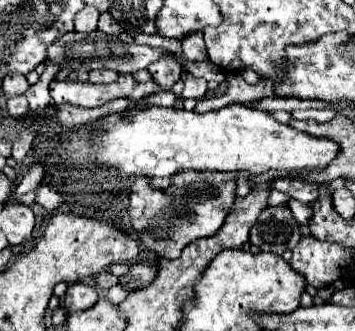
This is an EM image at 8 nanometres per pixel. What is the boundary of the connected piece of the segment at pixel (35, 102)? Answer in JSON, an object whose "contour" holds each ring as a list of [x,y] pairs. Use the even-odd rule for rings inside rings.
{"contour":[[[48,66],[42,72],[40,80],[26,90],[26,98],[28,98],[28,104],[30,104],[32,112],[40,112],[40,110],[44,110],[52,102],[48,86],[50,86],[50,82],[52,82],[52,78],[54,78],[56,72],[58,72],[58,66]]]}

